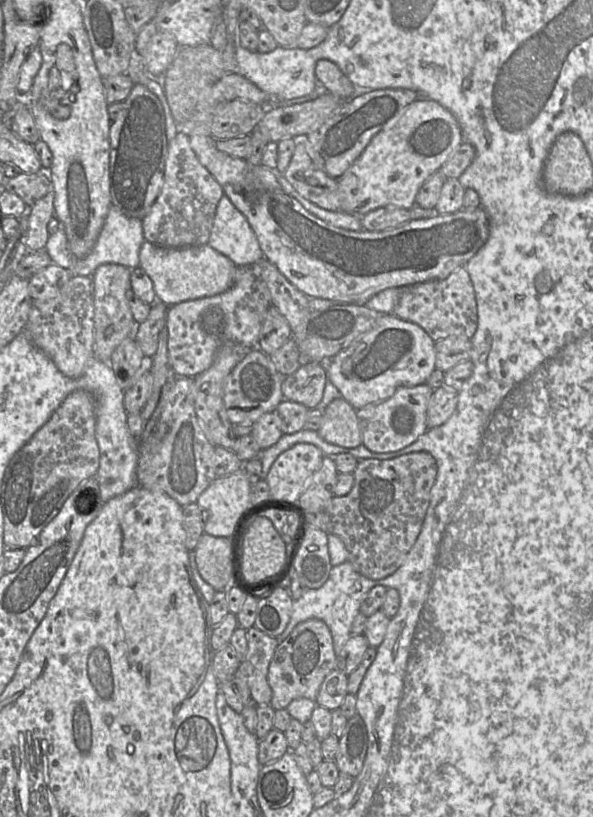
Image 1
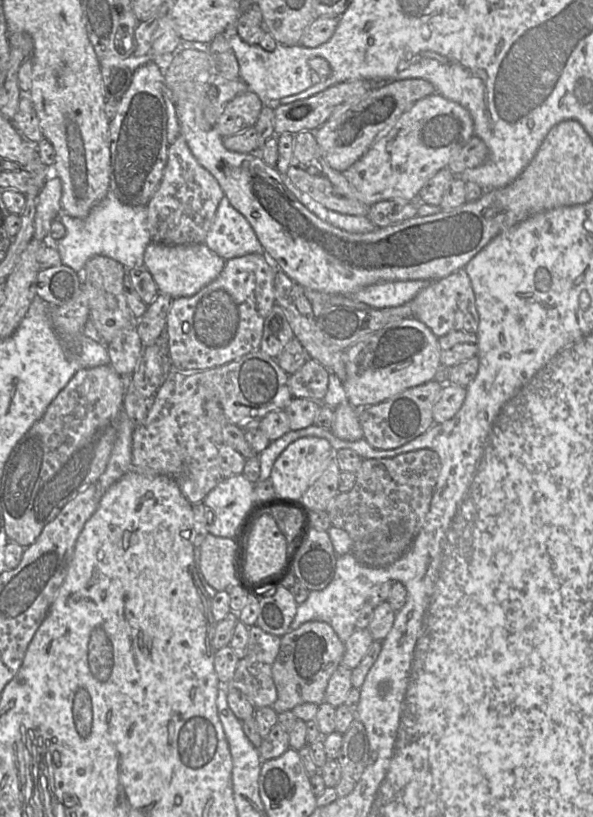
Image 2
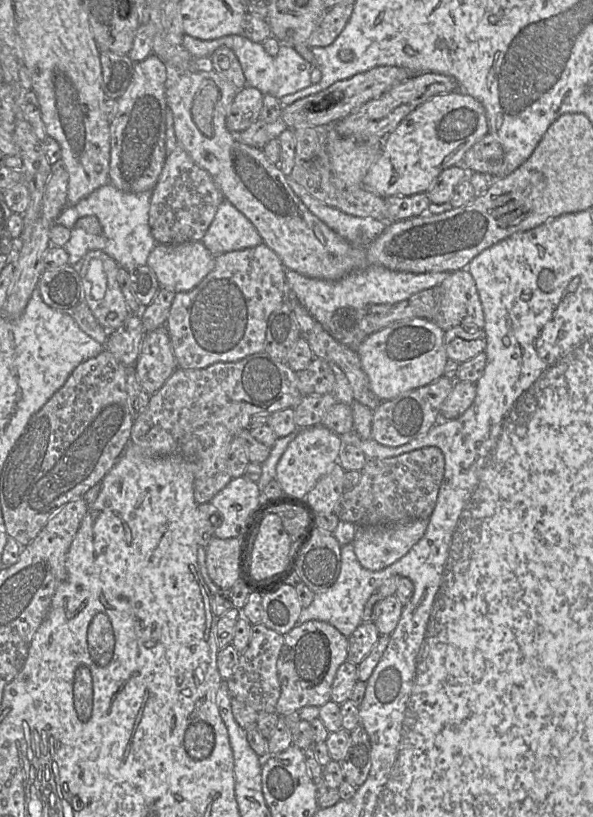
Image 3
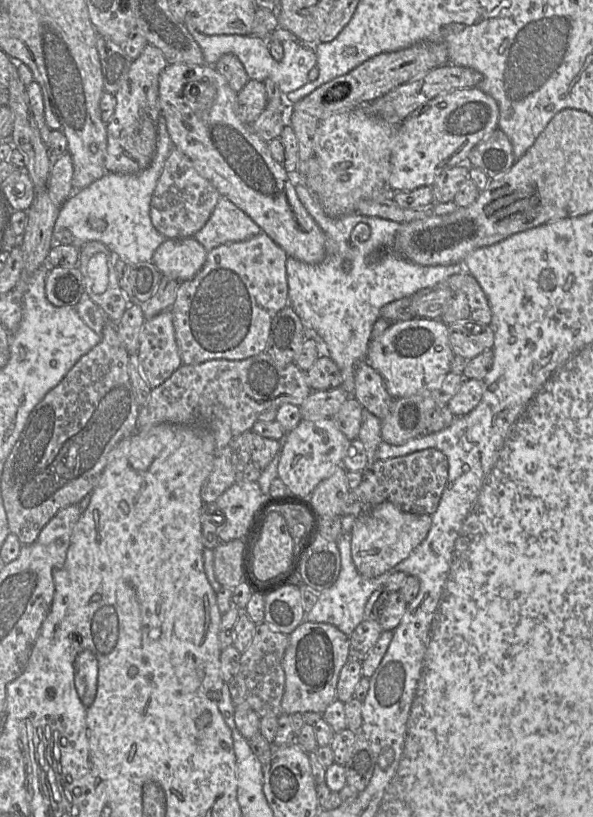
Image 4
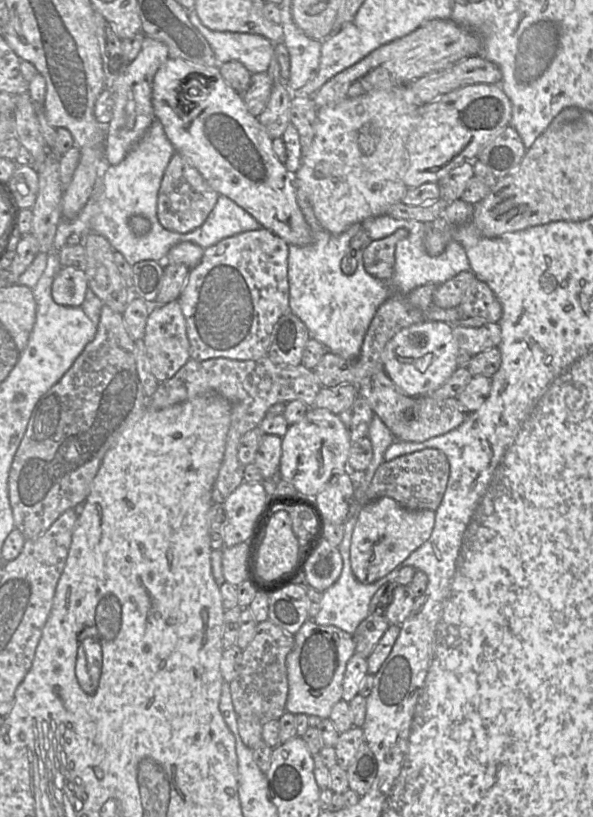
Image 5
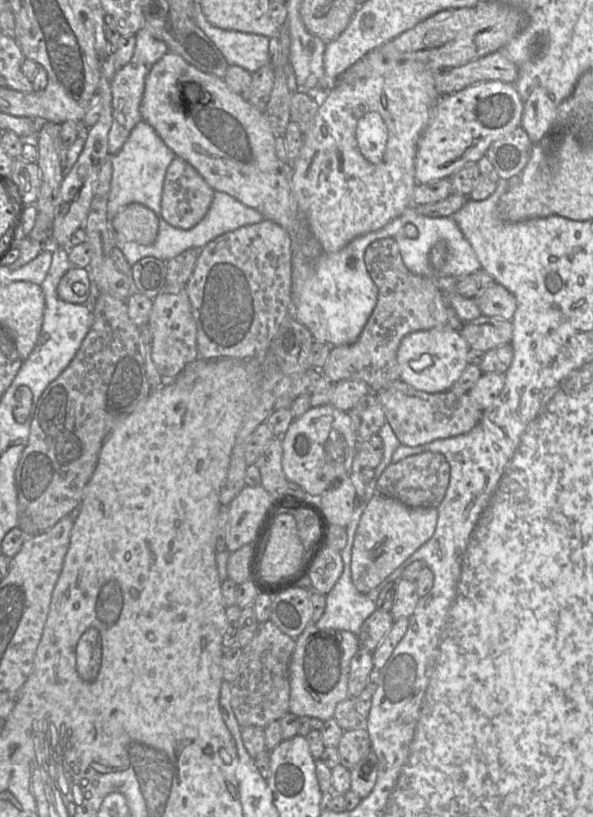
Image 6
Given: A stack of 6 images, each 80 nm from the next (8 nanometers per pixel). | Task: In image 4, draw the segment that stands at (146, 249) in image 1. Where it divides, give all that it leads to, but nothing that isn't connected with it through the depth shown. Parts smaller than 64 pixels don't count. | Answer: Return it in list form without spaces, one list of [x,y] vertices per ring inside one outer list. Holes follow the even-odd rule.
[[[193,237],[166,239],[155,251],[152,262],[163,276],[184,282],[201,270],[207,253]]]

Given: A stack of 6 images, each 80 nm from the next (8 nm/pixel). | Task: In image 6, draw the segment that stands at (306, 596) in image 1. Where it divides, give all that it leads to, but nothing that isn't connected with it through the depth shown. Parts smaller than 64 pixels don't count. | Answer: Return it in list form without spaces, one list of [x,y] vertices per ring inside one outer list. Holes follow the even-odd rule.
[[[365,496],[364,500],[362,501],[362,504],[358,506],[358,508],[355,509],[352,518],[348,525],[346,526],[346,532],[347,532],[347,543],[344,547],[344,549],[341,551],[341,557],[343,560],[343,572],[336,582],[336,584],[333,586],[333,588],[327,593],[326,595],[326,607],[324,610],[324,613],[322,617],[315,622],[315,625],[319,628],[330,628],[330,629],[336,629],[336,630],[346,630],[350,631],[353,634],[356,634],[358,636],[358,633],[360,631],[360,628],[363,624],[363,622],[375,611],[377,610],[377,599],[378,596],[381,592],[381,590],[384,588],[389,583],[389,576],[383,580],[377,587],[372,589],[368,593],[360,593],[356,587],[354,586],[351,578],[351,558],[352,558],[352,547],[353,547],[353,542],[354,542],[354,537],[356,533],[356,529],[358,527],[360,518],[362,513],[364,512],[366,506],[367,506],[367,501],[365,501]]]

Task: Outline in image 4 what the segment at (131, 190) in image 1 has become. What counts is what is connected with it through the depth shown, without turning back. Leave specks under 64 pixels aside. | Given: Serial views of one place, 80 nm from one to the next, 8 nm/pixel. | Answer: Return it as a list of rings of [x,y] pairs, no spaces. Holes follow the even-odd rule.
[[[150,43],[146,45],[140,56],[132,61],[124,85],[115,94],[115,111],[107,124],[105,166],[108,172],[137,174],[150,165],[156,153],[158,119],[161,115],[159,77],[167,65],[163,52]]]

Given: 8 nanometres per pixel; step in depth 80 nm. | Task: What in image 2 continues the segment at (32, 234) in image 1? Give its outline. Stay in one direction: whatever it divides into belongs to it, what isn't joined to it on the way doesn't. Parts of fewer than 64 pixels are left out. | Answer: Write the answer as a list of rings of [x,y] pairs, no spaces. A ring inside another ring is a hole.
[[[51,173],[37,197],[33,235],[35,239],[49,241],[51,225],[62,213],[61,197],[61,180]]]

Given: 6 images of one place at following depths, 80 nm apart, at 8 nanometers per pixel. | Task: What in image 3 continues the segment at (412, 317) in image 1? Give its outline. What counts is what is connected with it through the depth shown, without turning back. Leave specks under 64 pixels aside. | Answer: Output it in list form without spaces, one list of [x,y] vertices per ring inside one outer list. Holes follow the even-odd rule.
[[[467,269],[450,273],[439,287],[441,303],[432,321],[444,331],[465,324],[484,328],[483,306],[476,283]]]

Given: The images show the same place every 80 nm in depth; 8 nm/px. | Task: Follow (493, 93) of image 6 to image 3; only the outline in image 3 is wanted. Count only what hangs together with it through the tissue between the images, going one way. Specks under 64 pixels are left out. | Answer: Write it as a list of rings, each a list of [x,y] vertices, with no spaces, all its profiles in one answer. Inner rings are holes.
[[[460,90],[436,95],[413,110],[386,136],[381,153],[361,186],[381,197],[426,193],[443,170],[461,164],[464,154],[488,133],[486,112],[478,100]]]

